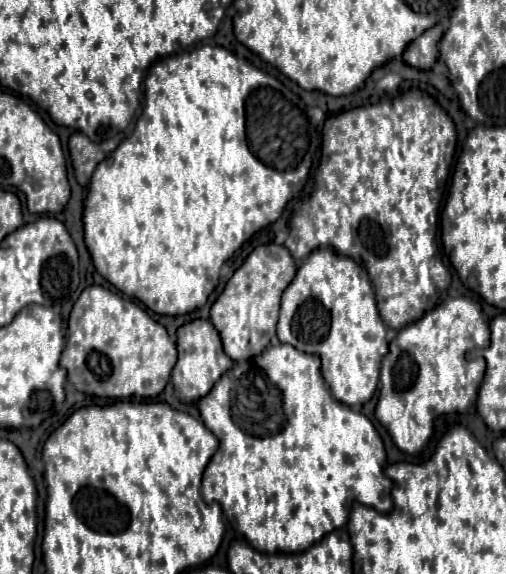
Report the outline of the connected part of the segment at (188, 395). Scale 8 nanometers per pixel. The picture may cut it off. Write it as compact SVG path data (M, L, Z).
M196 319L178 329L178 363L172 371L172 383L182 403L196 403L198 399L206 397L212 391L214 383L234 365L236 363L224 353L220 335L210 321Z

